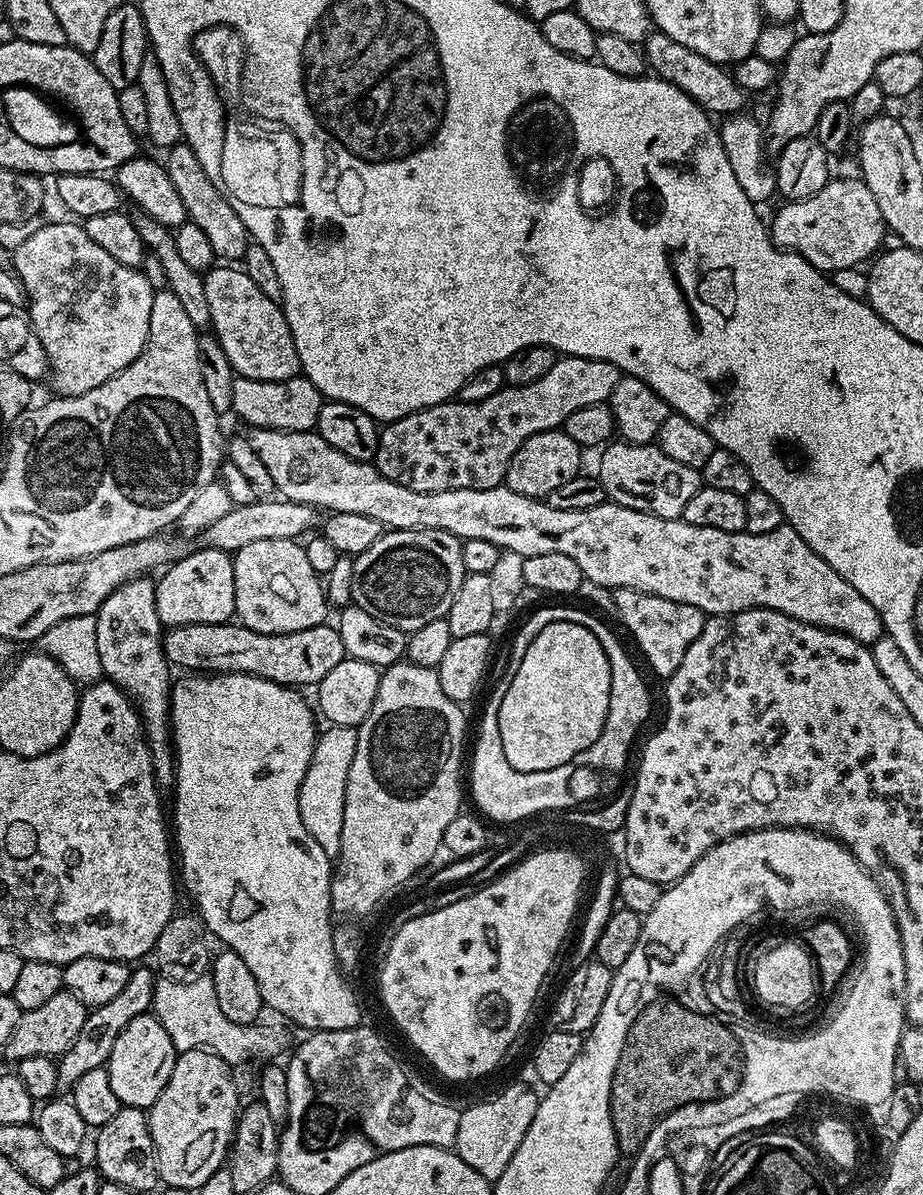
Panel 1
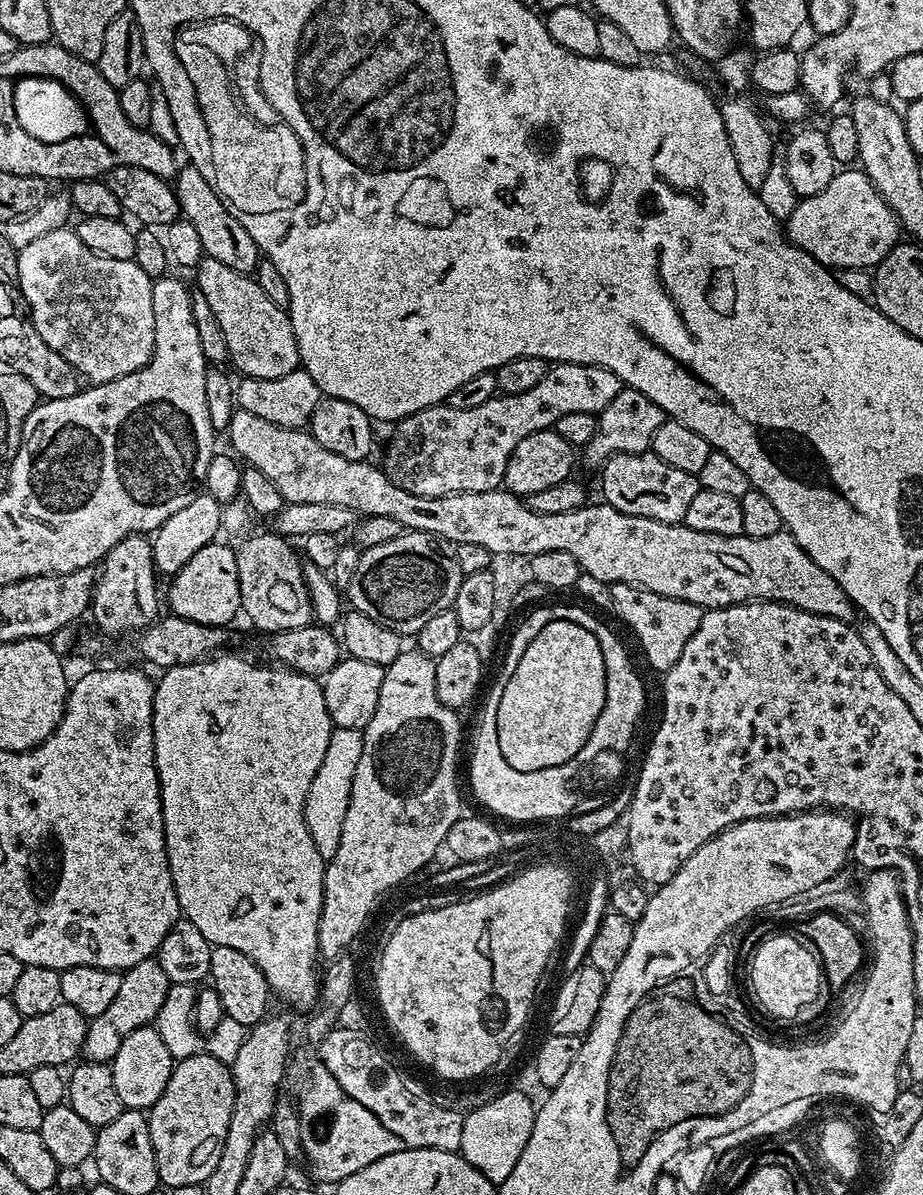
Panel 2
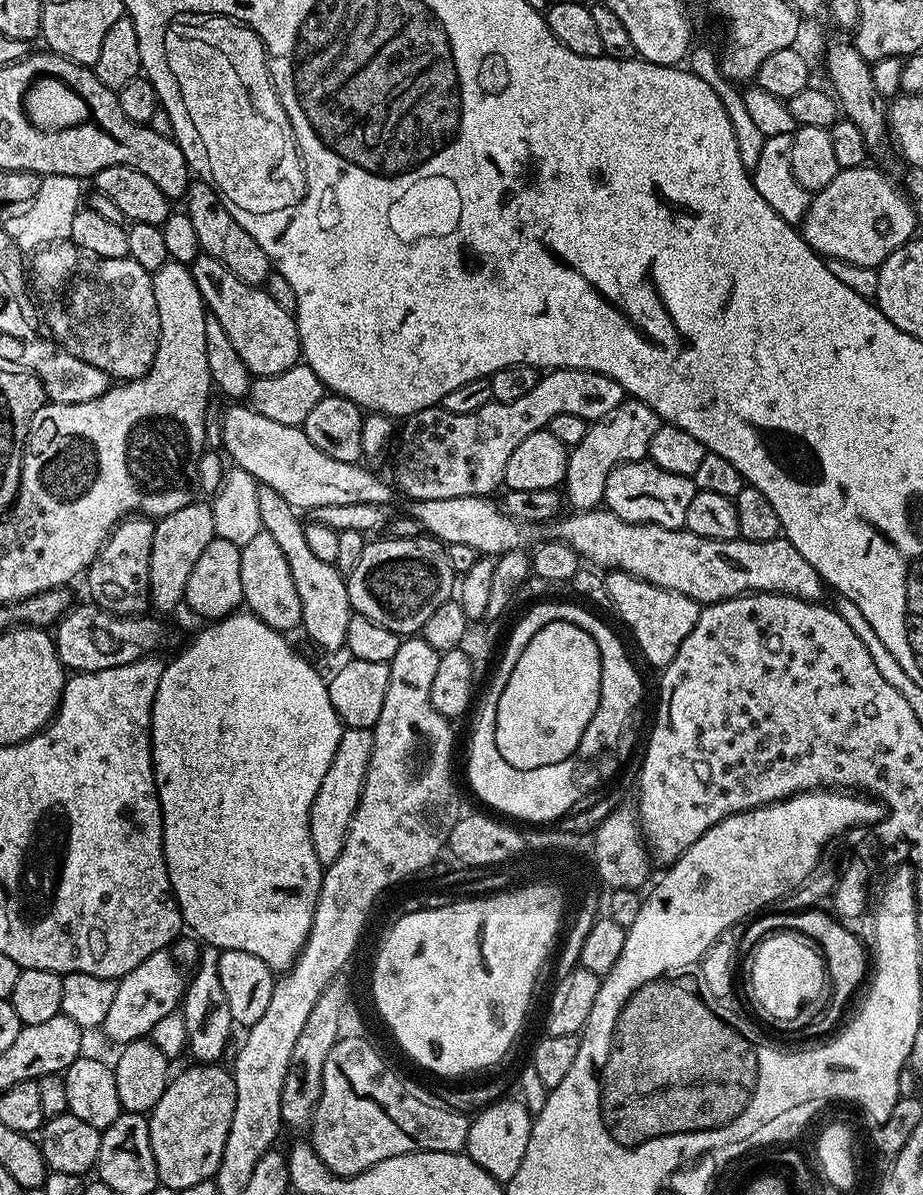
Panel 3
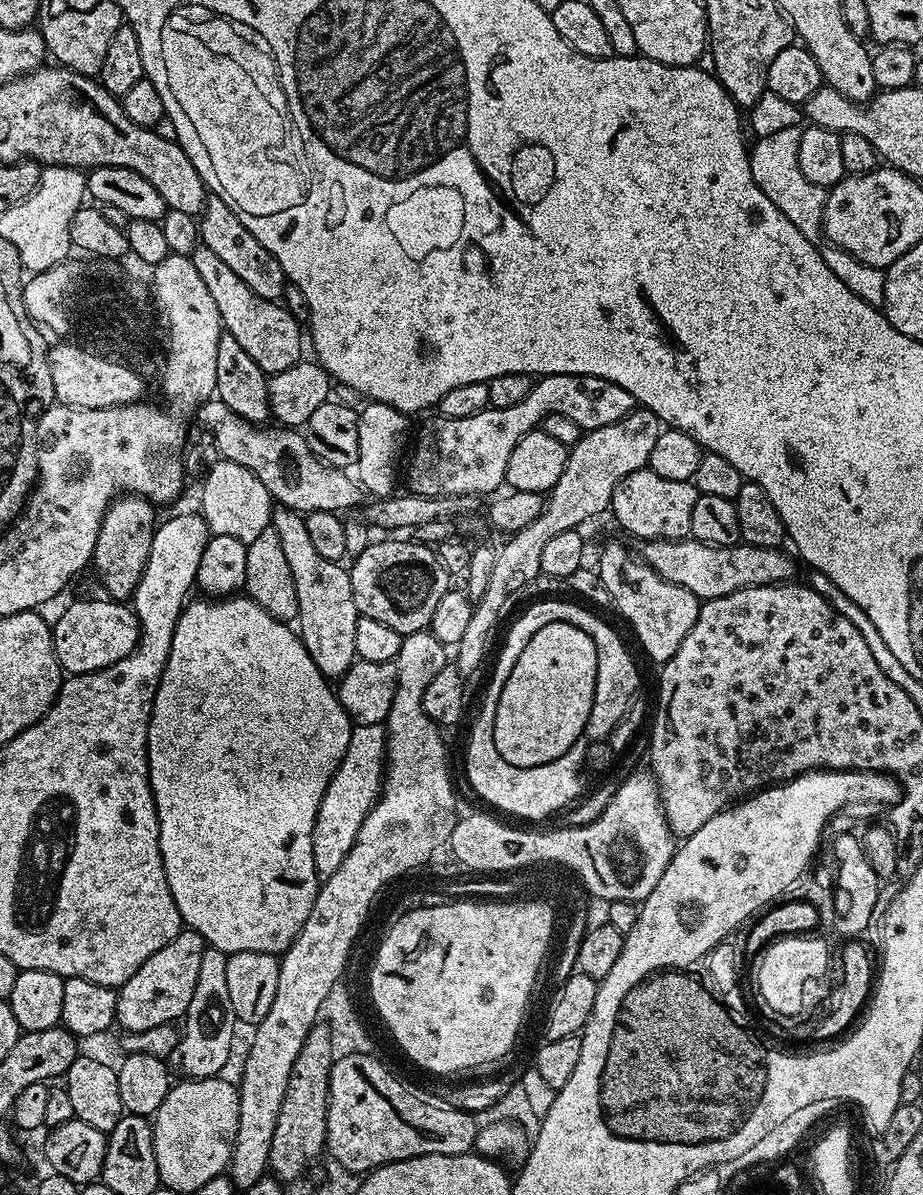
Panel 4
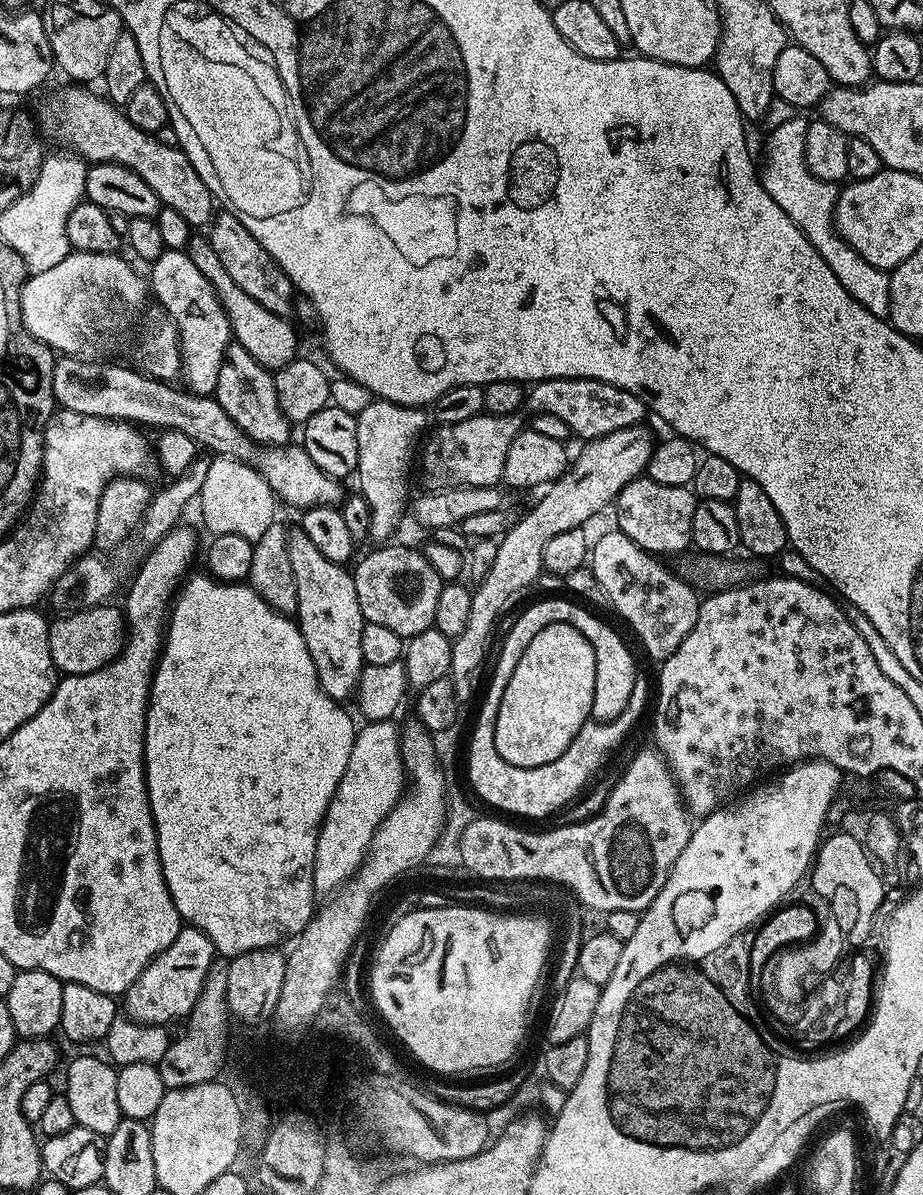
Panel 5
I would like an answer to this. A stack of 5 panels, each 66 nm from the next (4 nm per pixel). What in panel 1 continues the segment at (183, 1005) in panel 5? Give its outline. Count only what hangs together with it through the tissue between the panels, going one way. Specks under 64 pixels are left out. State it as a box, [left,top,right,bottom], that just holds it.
[56,966,157,1090]

